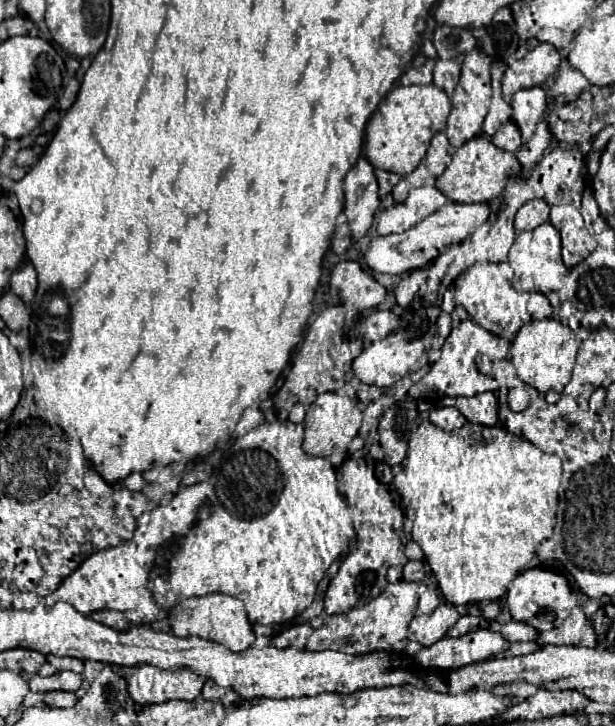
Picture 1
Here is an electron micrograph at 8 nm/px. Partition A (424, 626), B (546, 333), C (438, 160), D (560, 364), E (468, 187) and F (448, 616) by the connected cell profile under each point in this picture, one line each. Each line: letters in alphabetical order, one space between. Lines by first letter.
A F
B D
C
E

